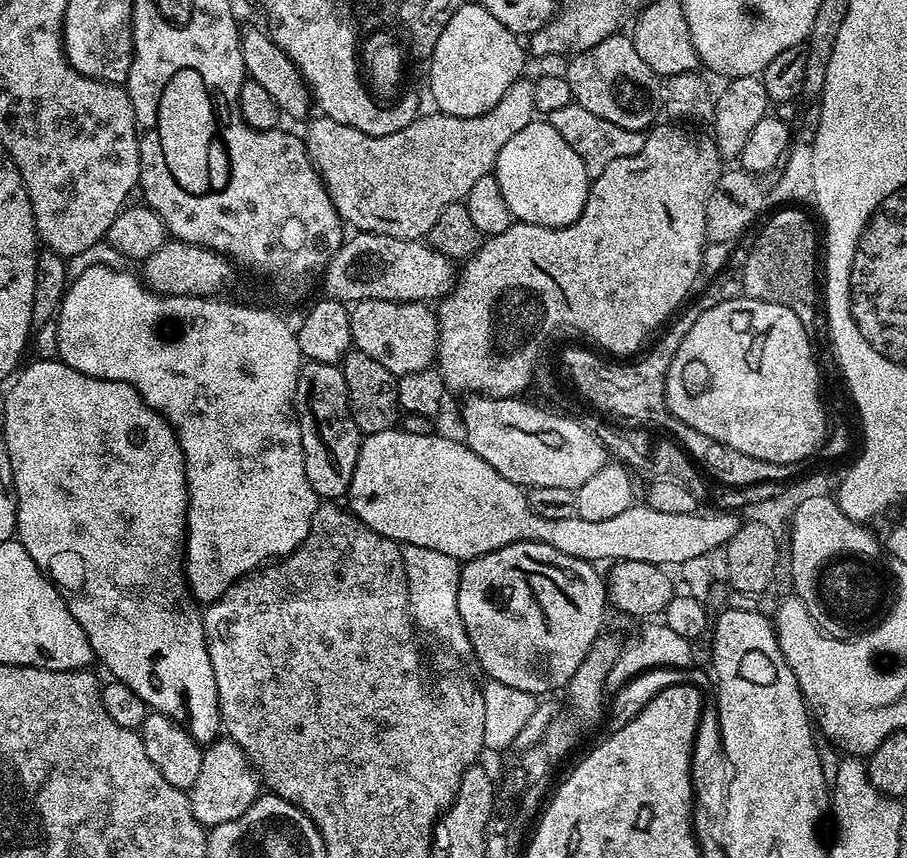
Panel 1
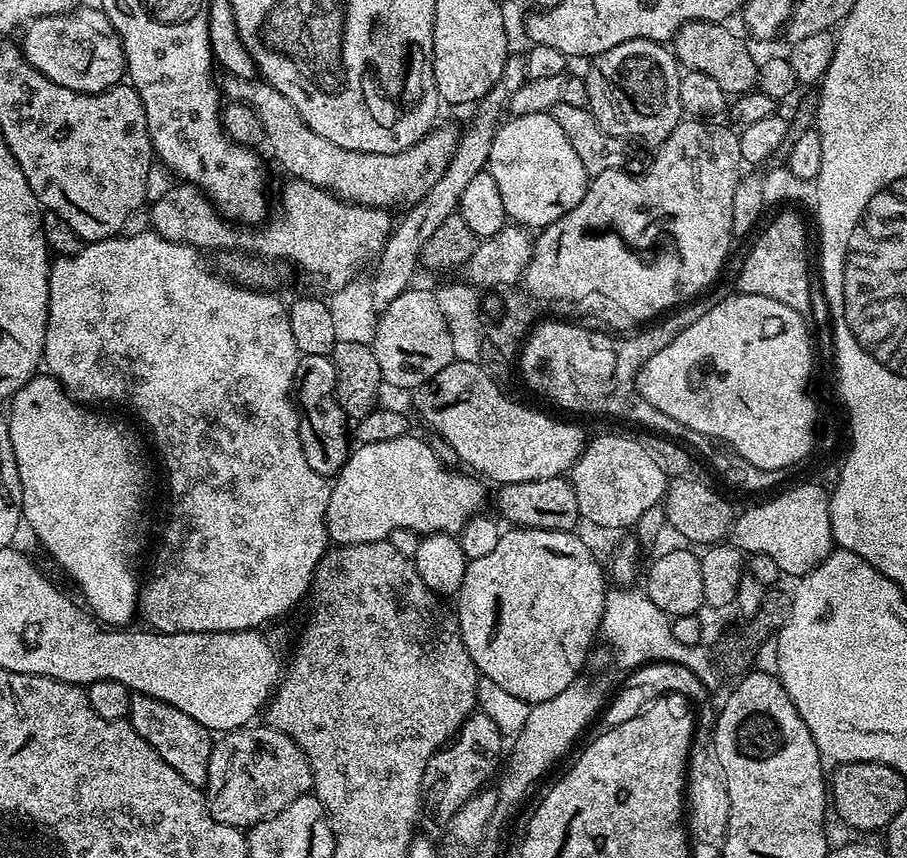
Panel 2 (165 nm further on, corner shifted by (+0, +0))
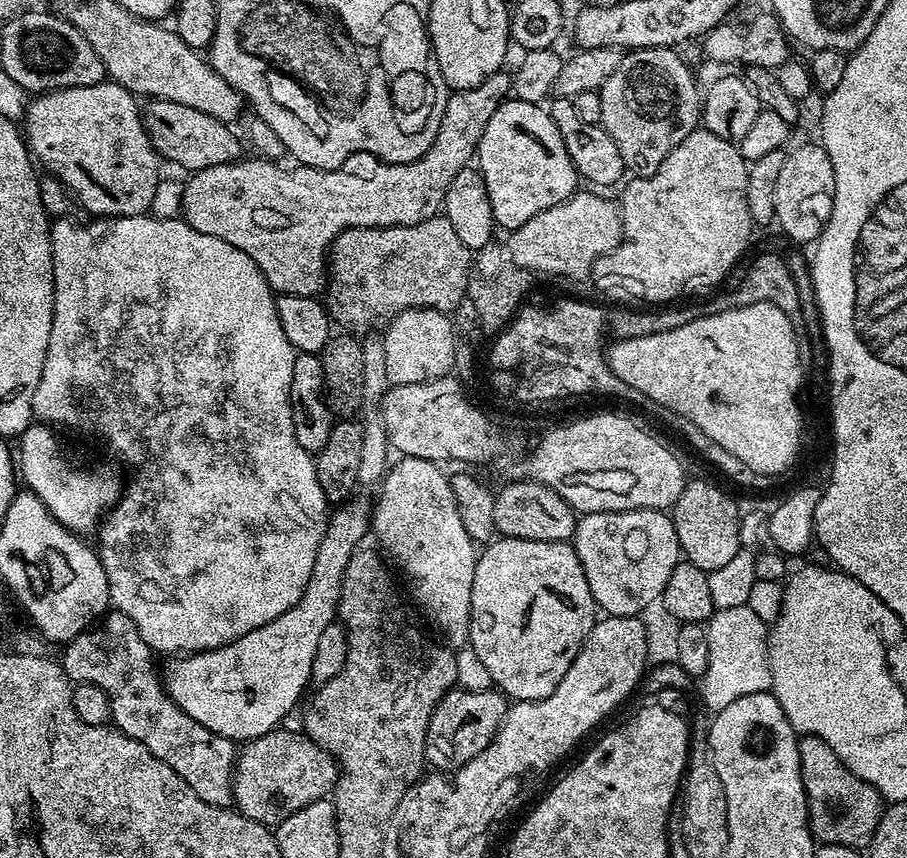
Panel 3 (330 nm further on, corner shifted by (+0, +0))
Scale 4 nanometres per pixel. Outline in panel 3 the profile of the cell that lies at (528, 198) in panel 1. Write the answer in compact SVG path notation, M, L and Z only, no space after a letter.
M509 98L500 104L498 110L494 110L494 118L486 122L486 130L478 149L478 167L484 175L486 190L490 190L490 206L494 206L496 223L505 230L522 226L527 220L534 218L534 214L550 210L564 200L571 200L578 188L576 168L570 162L570 154L566 154L566 146L562 142L562 134L558 134L558 126L554 126L541 105L515 98Z

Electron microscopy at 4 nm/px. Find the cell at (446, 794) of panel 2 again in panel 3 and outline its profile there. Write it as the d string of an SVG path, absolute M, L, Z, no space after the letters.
M459 686L447 692L444 699L436 704L434 714L430 718L430 726L424 743L424 758L433 769L444 770L461 768L470 758L478 758L486 746L495 738L504 717L508 715L509 701L503 692L487 688L474 690Z

